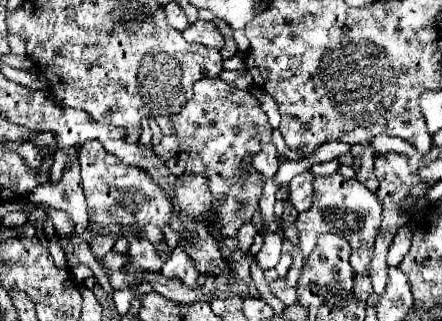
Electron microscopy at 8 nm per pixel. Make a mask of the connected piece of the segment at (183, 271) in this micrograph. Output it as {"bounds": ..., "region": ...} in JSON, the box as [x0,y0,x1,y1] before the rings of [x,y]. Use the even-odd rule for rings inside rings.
{"bounds":[161,242,199,288],"region":[[[181,242],[169,256],[169,260],[165,262],[165,266],[161,268],[161,274],[165,278],[177,278],[181,280],[185,286],[193,288],[197,278],[199,278],[199,272],[193,268],[193,264],[189,264],[189,256],[185,256],[185,244],[187,242]]]}

